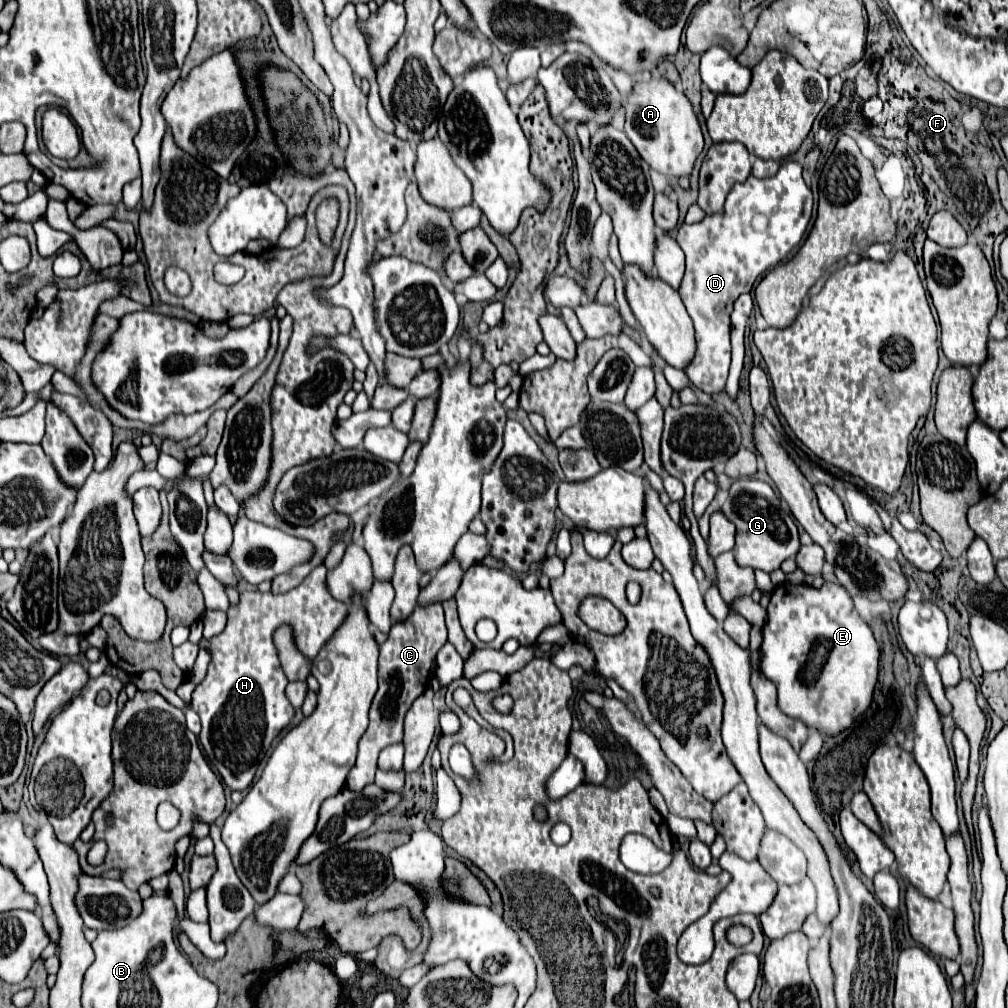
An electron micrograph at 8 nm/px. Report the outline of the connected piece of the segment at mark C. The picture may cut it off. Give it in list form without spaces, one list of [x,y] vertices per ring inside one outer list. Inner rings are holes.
[[[432,603],[426,607],[416,607],[408,619],[392,625],[388,639],[380,645],[380,669],[378,669],[378,691],[370,707],[370,725],[358,743],[358,759],[346,777],[346,789],[362,791],[366,785],[374,783],[376,759],[378,753],[402,739],[404,715],[410,709],[412,701],[420,697],[426,689],[432,659],[440,647],[448,641],[442,603]]]

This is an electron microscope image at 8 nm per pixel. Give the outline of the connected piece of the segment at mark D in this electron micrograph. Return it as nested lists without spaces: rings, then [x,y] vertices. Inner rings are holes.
[[[796,161],[782,163],[778,173],[770,179],[756,179],[750,175],[746,183],[734,185],[734,189],[728,193],[726,203],[724,203],[724,213],[708,215],[700,223],[688,225],[684,223],[678,229],[678,245],[682,247],[686,255],[686,273],[680,285],[680,297],[684,301],[684,307],[688,309],[688,315],[694,321],[696,329],[696,343],[698,343],[698,353],[694,357],[694,363],[690,363],[690,369],[686,369],[686,375],[692,379],[692,383],[710,395],[722,393],[730,369],[730,313],[732,305],[742,293],[750,293],[754,287],[756,279],[766,273],[768,269],[776,267],[786,255],[802,241],[804,231],[808,227],[812,215],[812,191],[806,187],[802,179],[802,167]],[[764,215],[768,219],[766,227],[760,227],[760,223],[754,223],[756,217]]]

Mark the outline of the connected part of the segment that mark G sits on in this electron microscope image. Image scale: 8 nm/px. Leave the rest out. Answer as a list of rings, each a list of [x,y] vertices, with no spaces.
[[[738,479],[732,483],[728,499],[722,505],[722,513],[736,525],[736,545],[734,557],[742,567],[762,569],[766,573],[778,569],[782,561],[794,557],[800,549],[798,529],[790,511],[784,509],[782,499],[774,489],[758,479]]]

